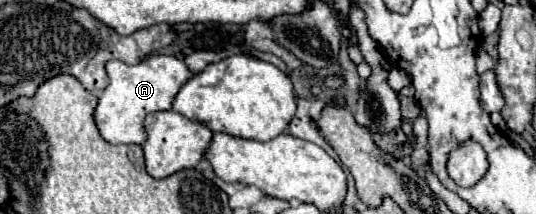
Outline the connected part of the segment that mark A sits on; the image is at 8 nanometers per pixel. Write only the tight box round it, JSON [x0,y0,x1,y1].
[94,54,194,144]

